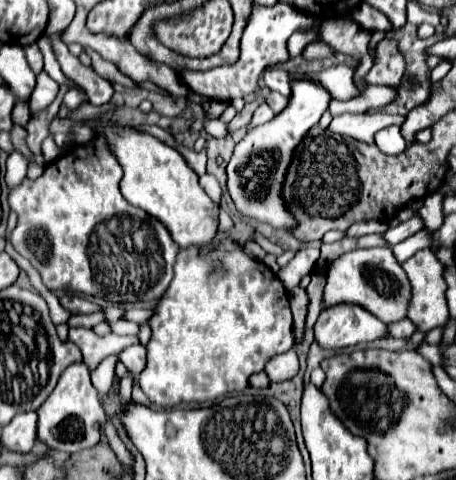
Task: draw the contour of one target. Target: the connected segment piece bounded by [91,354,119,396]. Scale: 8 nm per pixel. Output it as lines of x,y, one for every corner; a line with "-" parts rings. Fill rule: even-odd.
111,354
111,356
107,356
107,358
99,364
97,370
91,374
92,384
99,390
101,396
105,396
107,390
111,388
111,384
113,384
113,374
115,374
117,362
119,362
119,354

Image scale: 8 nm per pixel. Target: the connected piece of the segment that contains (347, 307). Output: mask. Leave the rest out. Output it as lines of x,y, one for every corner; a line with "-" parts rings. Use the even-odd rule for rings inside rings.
339,304
321,312
315,324
315,342
325,350
339,350
387,334
385,322
355,304

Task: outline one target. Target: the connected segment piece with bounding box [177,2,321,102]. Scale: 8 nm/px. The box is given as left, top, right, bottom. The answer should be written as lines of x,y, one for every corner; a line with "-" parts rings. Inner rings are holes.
277,2
275,6
261,6
261,4
253,4
251,6
251,14
247,20
247,26
243,30
243,38
241,38
241,56
237,62
233,64
225,64
225,66
217,66
205,72
195,72
195,70
185,70
179,68
177,76
181,78
181,82
185,86
189,86
189,90
193,90
195,94
201,94
209,100
217,100
217,102
229,102
233,98
245,98
249,94
253,94
259,86
259,78
261,72
265,68
273,68
285,60
289,60
287,54
287,38
295,32
311,32
311,30
319,30
321,28
321,20
313,18
289,4
281,4

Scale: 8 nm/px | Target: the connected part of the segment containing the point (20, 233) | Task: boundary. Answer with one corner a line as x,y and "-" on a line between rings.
97,132
97,134
93,134
93,138
91,138
89,142
79,144
79,146
73,146
73,148
67,150
61,158
57,158
57,160
51,162
51,164
47,164
47,166
45,166
45,172
43,172
39,178
36,180
25,178
21,186
17,186
17,188
13,188
13,190
9,192
9,206
11,206
11,210
15,210
17,216
19,216
17,226
15,226
15,230
11,232
9,240
11,240
13,248
15,248
21,256
25,256
25,258
39,270
39,274
41,274
41,278
43,278
43,284
45,284
51,292
71,288
71,290
83,292
83,294
87,294
87,296
97,296
97,298
103,298
103,300
119,302
119,304
121,304
121,302
137,302
137,300
141,300
141,302
157,300
157,298
163,296
163,292
165,292
167,286
171,284
171,280
173,280
173,264
175,264
175,256
177,256
177,252
179,252
179,250
177,250
177,244
171,240
167,228
165,228
159,220
155,220
155,218
151,218
147,212
131,206
131,204
121,196
121,192
119,192
119,180
121,180
121,164
117,162
117,156
109,150
107,138
105,138
101,132

